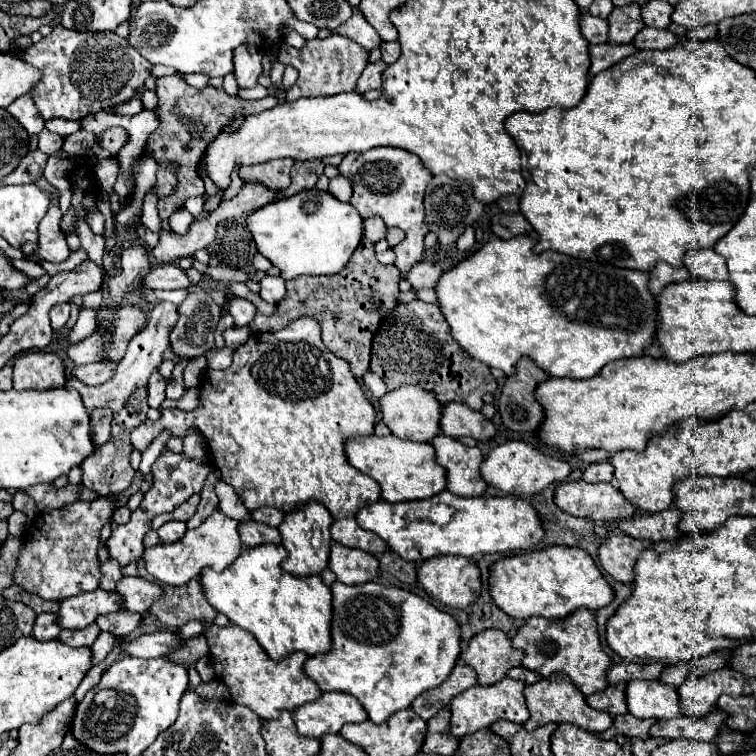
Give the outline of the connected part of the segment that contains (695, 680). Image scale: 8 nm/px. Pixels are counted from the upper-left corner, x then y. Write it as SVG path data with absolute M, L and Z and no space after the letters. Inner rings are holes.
M724 667L724 671L714 671L710 675L702 677L688 677L686 683L678 687L682 713L686 715L708 715L712 709L716 709L716 703L720 695L740 697L746 689L746 679L738 671Z

